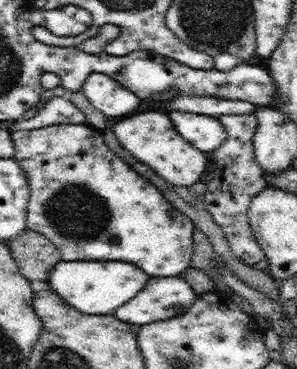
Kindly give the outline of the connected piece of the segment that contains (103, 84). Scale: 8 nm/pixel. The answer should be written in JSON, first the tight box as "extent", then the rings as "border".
{"extent":[83,71,141,116],"border":[[[93,71],[83,87],[83,94],[102,114],[107,116],[128,116],[137,109],[141,100],[131,90],[113,80],[112,76]]]}

